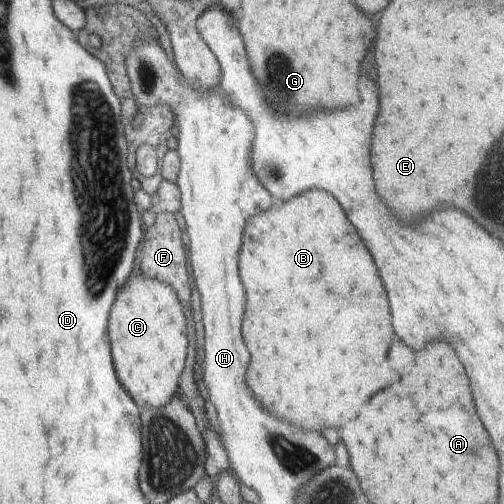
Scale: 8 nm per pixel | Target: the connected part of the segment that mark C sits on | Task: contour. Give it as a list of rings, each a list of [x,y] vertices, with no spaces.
[[[138,271],[132,273],[128,284],[116,294],[108,318],[108,338],[114,368],[126,392],[138,406],[164,408],[172,398],[181,395],[178,386],[188,356],[188,337],[183,306],[174,289],[154,278],[144,278]]]

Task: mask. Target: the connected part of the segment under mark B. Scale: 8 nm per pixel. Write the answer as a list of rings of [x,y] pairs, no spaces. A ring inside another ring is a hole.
[[[306,190],[306,194],[300,194],[298,198],[292,198],[288,202],[282,202],[280,206],[272,206],[272,210],[266,210],[264,214],[254,214],[249,218],[244,229],[241,249],[239,252],[238,266],[244,290],[246,290],[247,305],[242,319],[242,338],[250,354],[248,372],[246,372],[246,386],[252,390],[254,398],[262,404],[264,410],[268,410],[272,416],[292,422],[304,430],[338,430],[338,426],[346,426],[370,398],[378,390],[386,388],[386,370],[382,370],[382,362],[386,362],[386,352],[390,350],[390,344],[394,342],[394,332],[390,324],[390,308],[386,290],[380,282],[378,270],[374,266],[374,260],[364,246],[362,238],[346,218],[340,204],[322,190]]]

